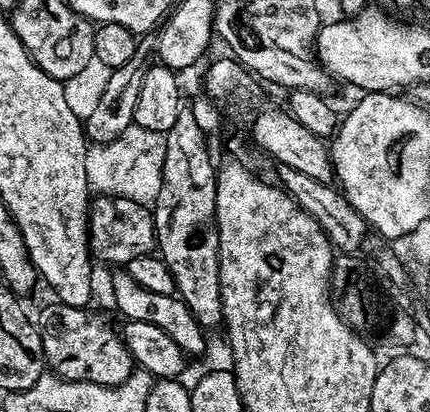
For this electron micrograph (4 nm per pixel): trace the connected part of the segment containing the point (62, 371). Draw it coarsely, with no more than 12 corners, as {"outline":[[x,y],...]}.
{"outline":[[58,301],[37,315],[52,376],[116,387],[136,370],[122,334]]}

